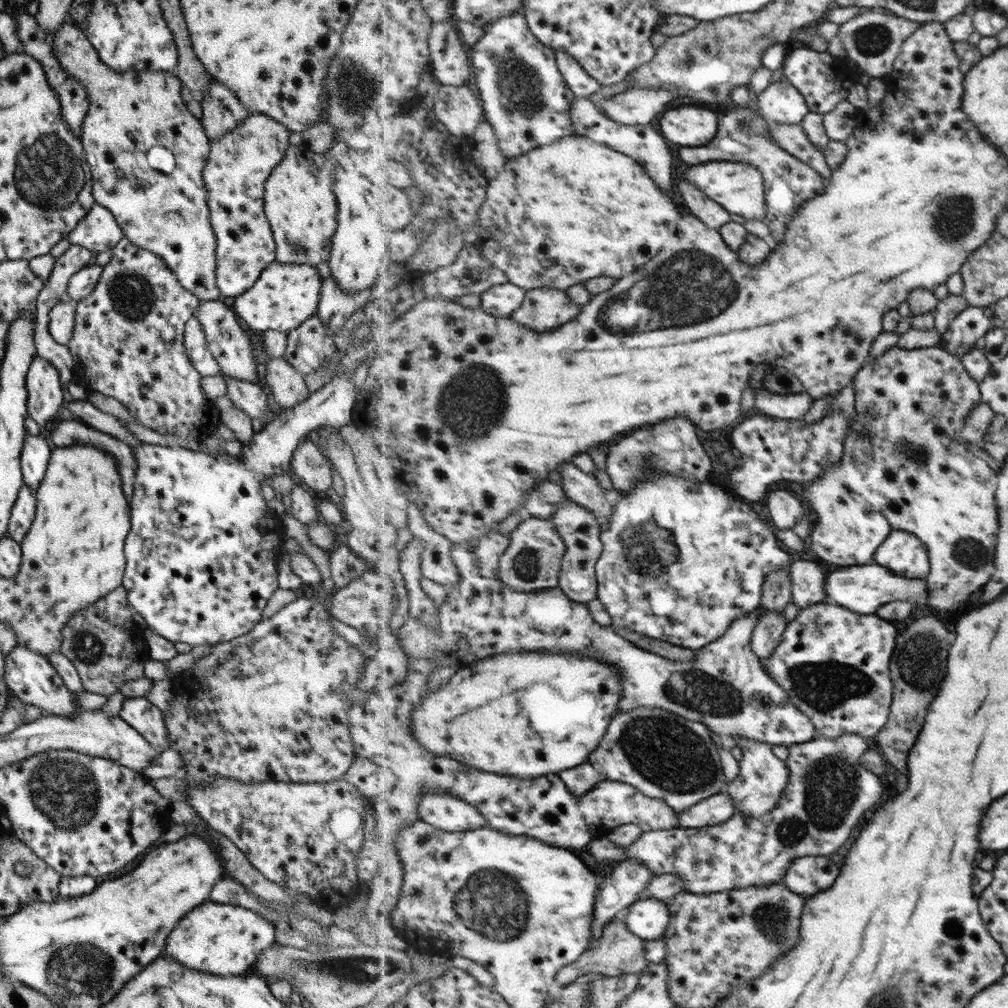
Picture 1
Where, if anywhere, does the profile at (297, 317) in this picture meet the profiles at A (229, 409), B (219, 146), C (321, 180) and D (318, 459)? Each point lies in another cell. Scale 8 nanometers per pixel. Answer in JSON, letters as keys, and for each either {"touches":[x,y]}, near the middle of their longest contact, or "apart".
{"A":"apart","B":{"touches":[255,280]},"C":{"touches":[294,263]},"D":"apart"}

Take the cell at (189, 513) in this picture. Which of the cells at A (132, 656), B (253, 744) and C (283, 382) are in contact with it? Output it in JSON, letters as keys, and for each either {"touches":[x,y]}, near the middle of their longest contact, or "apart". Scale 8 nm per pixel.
{"A":{"touches":[125,594]},"B":{"touches":[237,635]},"C":{"touches":[294,405]}}

